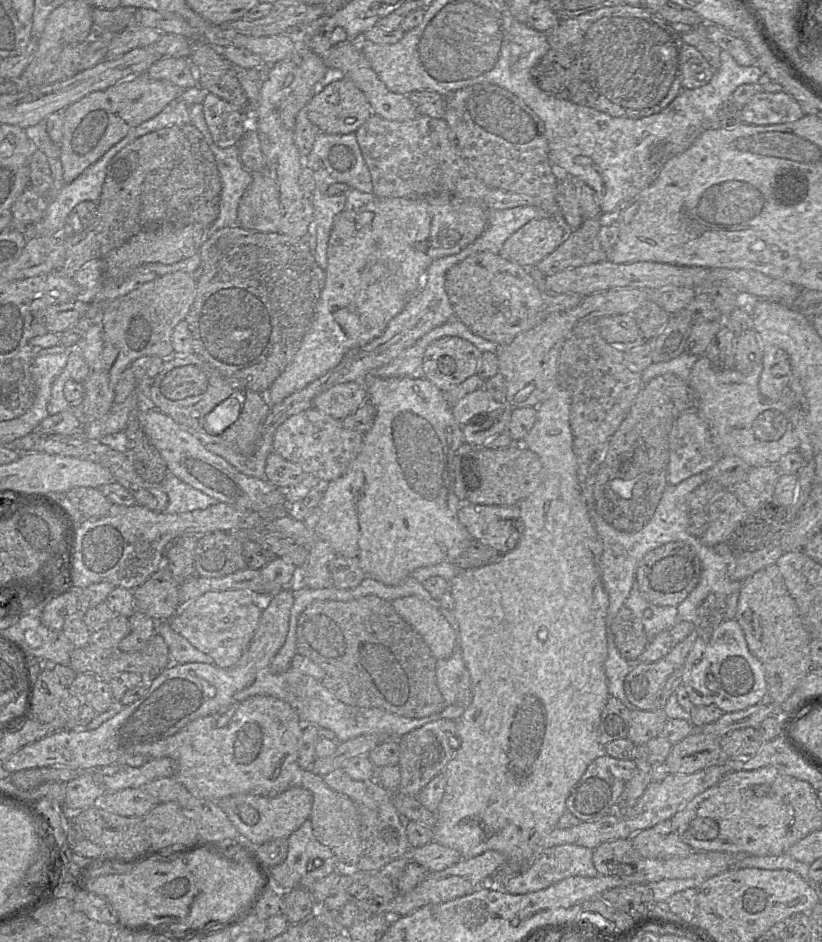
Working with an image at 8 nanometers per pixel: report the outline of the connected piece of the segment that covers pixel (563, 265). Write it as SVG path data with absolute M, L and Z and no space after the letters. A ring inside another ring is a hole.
M585 219L576 230L569 230L562 244L540 261L536 268L543 275L597 263L607 259L599 241L601 221Z

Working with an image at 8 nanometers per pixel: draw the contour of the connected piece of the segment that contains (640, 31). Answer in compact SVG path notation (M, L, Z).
M623 4L604 7L568 19L561 19L560 23L547 33L547 39L549 50L531 70L531 79L540 89L558 98L594 108L614 117L641 118L658 113L666 108L683 89L680 80L680 47L683 44L680 38L680 29L678 26L672 26L644 6Z

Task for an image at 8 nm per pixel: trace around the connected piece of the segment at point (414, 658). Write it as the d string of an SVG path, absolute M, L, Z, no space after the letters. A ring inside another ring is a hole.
M368 595L347 602L333 600L316 600L312 602L298 618L296 627L296 647L298 654L309 658L325 671L325 677L322 680L323 685L335 695L337 699L347 705L364 708L381 708L387 712L410 719L420 719L437 714L442 712L446 707L445 699L437 685L437 659L434 657L421 635L395 611L391 602L375 595Z

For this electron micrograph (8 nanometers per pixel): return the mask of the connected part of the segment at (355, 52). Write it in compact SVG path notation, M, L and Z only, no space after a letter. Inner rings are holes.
M344 41L331 46L322 55L322 60L328 70L340 71L345 78L351 80L364 93L375 115L396 122L412 120L420 115L407 95L390 91L379 79L363 54L360 41Z

